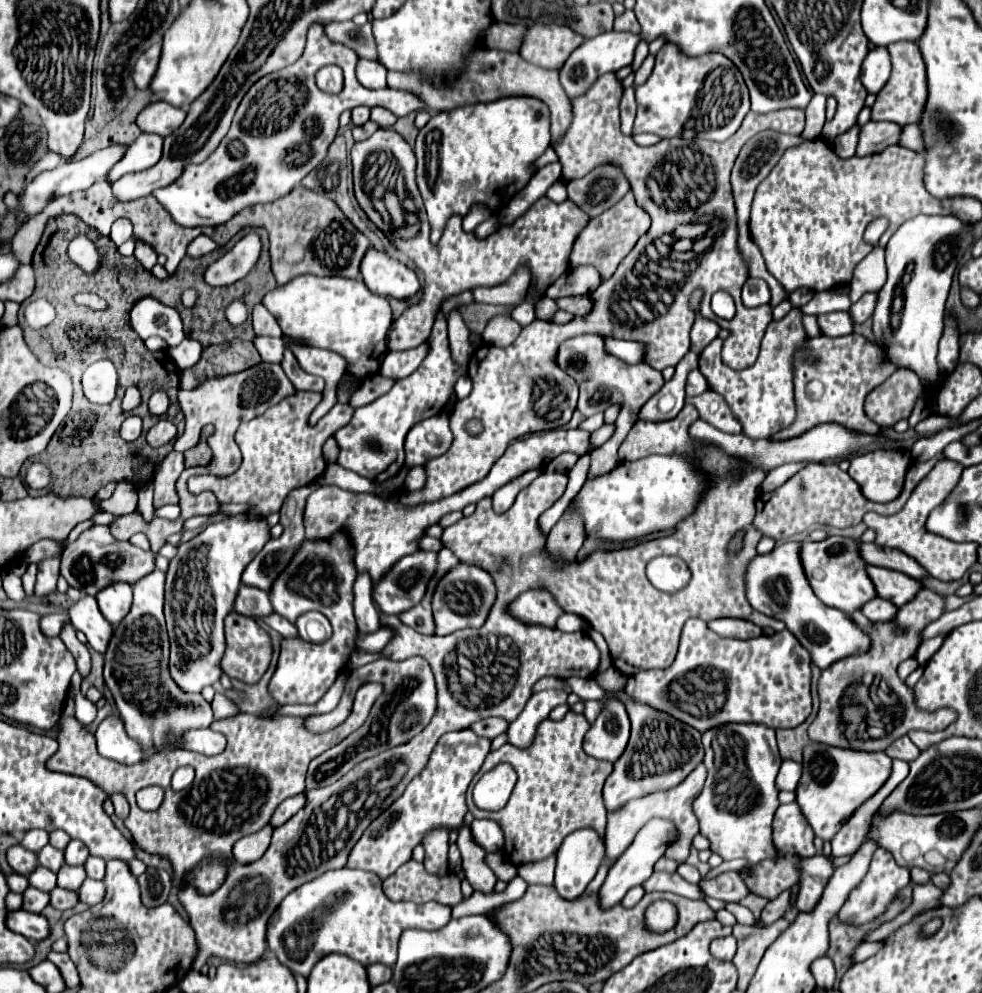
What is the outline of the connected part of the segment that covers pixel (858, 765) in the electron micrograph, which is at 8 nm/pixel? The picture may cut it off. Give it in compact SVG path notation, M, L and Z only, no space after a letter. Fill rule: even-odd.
M810 743L804 749L804 771L796 789L796 801L808 823L812 825L816 837L822 841L832 841L832 835L840 831L844 819L866 803L890 777L892 759L884 753L864 753L828 747L820 743Z

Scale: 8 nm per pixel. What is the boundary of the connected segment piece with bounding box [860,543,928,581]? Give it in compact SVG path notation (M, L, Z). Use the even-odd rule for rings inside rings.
M860 543L860 553L862 553L864 561L870 565L894 569L894 571L906 573L908 577L914 577L918 581L924 581L924 577L928 575L924 571L924 567L918 567L916 559L912 559L910 555L904 555L902 551L896 551L896 549L884 549L874 543Z

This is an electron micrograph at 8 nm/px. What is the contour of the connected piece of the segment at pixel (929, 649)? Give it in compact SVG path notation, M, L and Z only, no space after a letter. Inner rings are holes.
M938 635L938 637L934 637L934 639L926 639L926 641L922 641L920 647L918 647L918 653L916 653L916 661L924 667L924 665L928 663L928 659L940 649L942 641L944 641L944 635Z

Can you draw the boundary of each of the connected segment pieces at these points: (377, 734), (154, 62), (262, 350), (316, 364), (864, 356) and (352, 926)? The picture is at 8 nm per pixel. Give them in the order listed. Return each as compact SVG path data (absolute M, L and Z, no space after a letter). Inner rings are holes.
M376 659L364 667L352 669L350 679L346 683L348 689L344 689L344 695L342 695L338 707L326 715L310 717L308 721L304 721L304 727L312 733L326 733L326 731L332 731L334 727L338 727L340 723L344 723L344 719L348 719L348 715L352 713L352 699L354 699L358 687L364 685L364 681L382 683L384 685L382 697L374 703L374 711L370 713L370 717L358 731L354 731L342 743L338 743L336 747L328 749L322 755L318 755L310 763L305 781L306 789L318 789L318 787L332 785L342 775L346 775L356 763L360 763L368 757L374 757L390 747L408 743L414 735L418 735L430 723L432 715L436 713L436 681L434 681L432 669L428 667L426 659L406 659L406 661Z
M154 45L146 51L146 55L142 55L134 67L134 81L138 89L148 89L154 75L156 75L156 67L160 63L160 45Z
M256 337L254 345L266 363L280 363L282 353L284 353L284 343L282 339L272 339L272 337Z
M292 347L300 367L312 375L324 377L325 388L323 399L310 415L310 424L315 425L318 419L322 418L337 402L336 383L344 375L346 363L342 355L336 355L334 351L324 351L324 349L314 349L314 347Z
M856 333L844 337L810 339L806 351L798 355L796 373L794 373L798 417L788 429L780 431L774 439L796 437L824 421L836 421L844 427L862 433L878 433L880 427L876 427L876 423L872 423L864 413L864 397L874 387L884 383L884 379L888 379L894 371L898 371L898 367L892 367L892 363L884 363L882 355L884 355L884 347L876 347L876 343Z
M360 869L326 871L320 877L290 891L268 921L268 949L292 973L306 977L312 967L330 953L348 955L362 965L396 963L398 937L406 929L440 929L452 917L452 907L436 901L422 905L394 903L382 891L376 873Z

